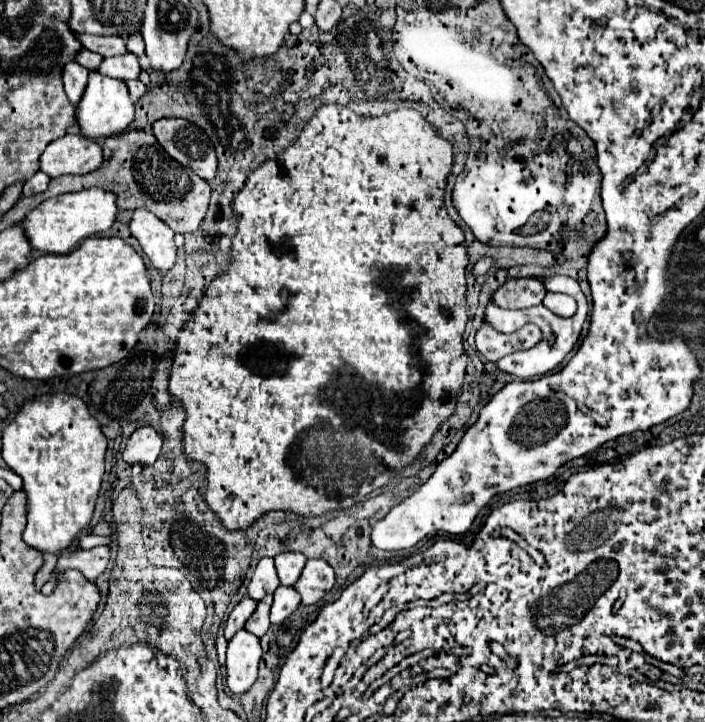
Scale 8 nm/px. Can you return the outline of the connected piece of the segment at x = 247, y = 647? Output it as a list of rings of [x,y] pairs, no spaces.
[[[246,629],[238,631],[228,643],[228,689],[232,693],[248,691],[258,677],[258,663],[262,657],[260,639]]]

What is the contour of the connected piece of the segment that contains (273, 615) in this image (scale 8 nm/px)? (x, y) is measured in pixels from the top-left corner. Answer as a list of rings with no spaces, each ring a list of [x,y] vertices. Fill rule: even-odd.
[[[278,587],[274,591],[274,603],[270,609],[270,621],[282,623],[286,617],[290,617],[300,607],[300,595],[294,587]]]

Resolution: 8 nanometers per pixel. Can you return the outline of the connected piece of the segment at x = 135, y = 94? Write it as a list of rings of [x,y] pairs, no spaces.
[[[128,79],[128,81],[126,81],[126,85],[128,85],[128,91],[130,91],[132,101],[140,99],[140,97],[146,93],[146,85],[144,85],[140,79]]]

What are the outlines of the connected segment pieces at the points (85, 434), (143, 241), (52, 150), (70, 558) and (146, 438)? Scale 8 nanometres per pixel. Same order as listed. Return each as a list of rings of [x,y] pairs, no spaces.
[[[50,393],[22,403],[16,417],[2,431],[2,459],[24,481],[22,489],[28,499],[28,525],[24,529],[24,541],[30,547],[36,547],[40,553],[50,551],[60,555],[60,551],[70,547],[74,537],[88,527],[104,475],[104,453],[106,437],[80,397],[68,393]]]
[[[136,209],[130,221],[130,231],[158,271],[166,273],[172,269],[176,261],[176,245],[174,233],[168,225],[164,225],[164,221],[146,209]]]
[[[64,135],[52,141],[40,157],[40,171],[52,179],[62,175],[84,175],[100,165],[102,147],[80,135]]]
[[[98,545],[94,549],[78,549],[78,551],[72,551],[72,553],[62,553],[58,557],[58,569],[64,571],[64,569],[78,569],[86,579],[94,581],[96,577],[100,577],[108,563],[110,563],[110,547],[106,545]]]
[[[140,427],[138,431],[132,433],[132,437],[126,443],[126,449],[122,453],[122,459],[128,465],[152,465],[156,461],[156,457],[160,455],[162,449],[162,439],[160,435],[152,429],[152,427]]]

